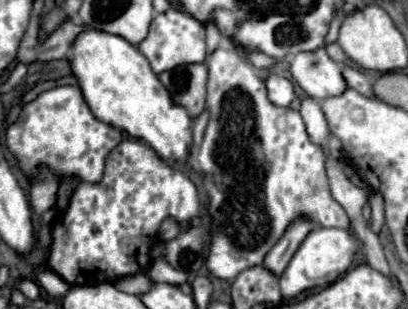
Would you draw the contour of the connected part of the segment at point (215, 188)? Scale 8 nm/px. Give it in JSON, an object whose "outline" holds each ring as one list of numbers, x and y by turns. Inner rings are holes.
{"outline":[[217,47,205,63,209,67,207,109,211,119,197,151,197,167,205,181,211,213,213,241,207,267,215,277,233,281,243,269,263,263,267,249,301,215,323,227,349,229,351,225,345,209,329,193,325,155,309,141,299,113,271,105,263,81,235,49]]}

